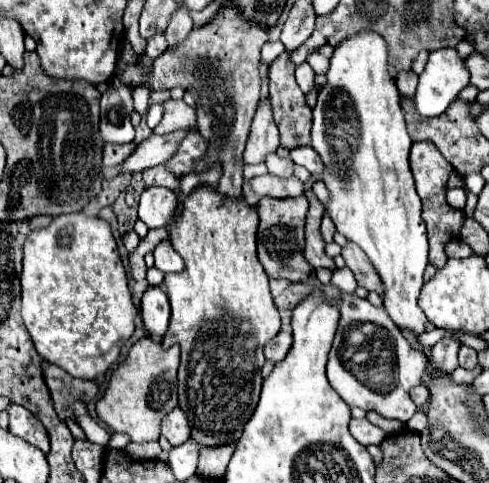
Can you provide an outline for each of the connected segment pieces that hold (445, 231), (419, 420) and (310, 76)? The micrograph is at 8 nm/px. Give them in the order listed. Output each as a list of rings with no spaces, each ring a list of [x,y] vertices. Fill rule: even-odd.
[[[418,141],[410,149],[410,169],[412,169],[414,181],[416,181],[416,191],[422,199],[422,219],[428,227],[428,243],[430,243],[428,261],[436,269],[442,269],[448,261],[444,247],[452,239],[460,238],[460,229],[464,223],[464,211],[450,207],[446,201],[446,183],[448,183],[448,175],[452,173],[452,165],[442,157],[442,153],[436,149],[436,145],[432,141]]]
[[[418,409],[418,411],[412,415],[412,419],[406,423],[406,427],[408,427],[410,431],[414,431],[414,433],[420,433],[422,429],[426,429],[426,427],[428,427],[428,421],[426,421],[424,411]]]
[[[302,63],[300,67],[296,67],[296,81],[304,93],[310,93],[314,89],[314,77],[316,73],[310,69],[308,63]]]

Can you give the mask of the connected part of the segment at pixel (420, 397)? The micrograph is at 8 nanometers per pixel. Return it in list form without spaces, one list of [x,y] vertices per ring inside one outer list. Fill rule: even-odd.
[[[426,385],[414,387],[414,389],[410,391],[410,397],[412,397],[412,401],[416,403],[416,407],[424,407],[426,401],[428,401],[428,389],[426,389]]]

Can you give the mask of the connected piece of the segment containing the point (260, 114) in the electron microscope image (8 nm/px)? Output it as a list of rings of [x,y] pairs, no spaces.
[[[270,95],[260,99],[260,107],[256,109],[252,129],[250,129],[250,141],[246,143],[244,161],[246,163],[262,163],[268,153],[276,151],[280,145],[278,127],[274,125],[272,109],[270,109]]]

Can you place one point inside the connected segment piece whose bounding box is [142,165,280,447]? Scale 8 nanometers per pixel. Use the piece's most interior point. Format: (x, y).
(222, 312)

